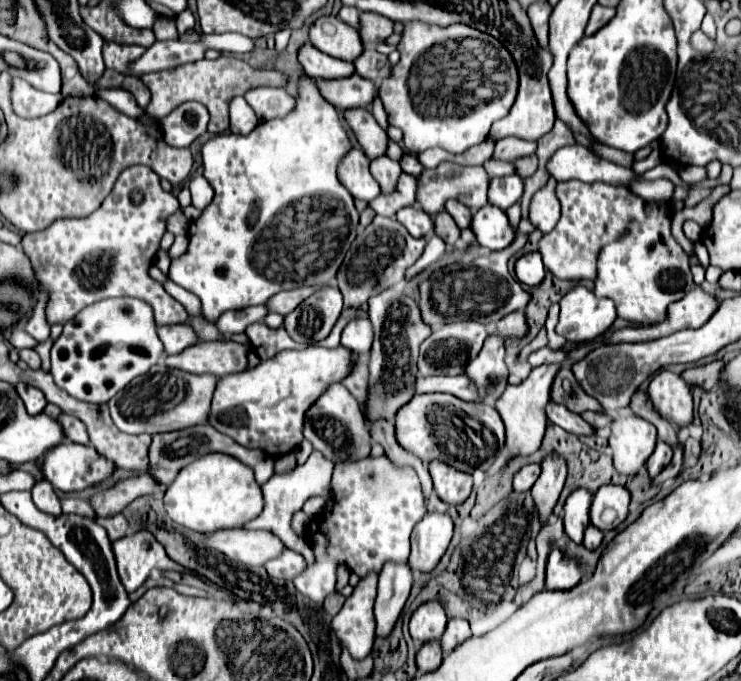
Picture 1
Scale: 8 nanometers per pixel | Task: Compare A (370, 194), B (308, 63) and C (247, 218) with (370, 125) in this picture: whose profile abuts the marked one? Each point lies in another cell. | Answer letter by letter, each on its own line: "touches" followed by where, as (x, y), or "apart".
A: touches (365, 154)
B: apart
C: touches (345, 122)

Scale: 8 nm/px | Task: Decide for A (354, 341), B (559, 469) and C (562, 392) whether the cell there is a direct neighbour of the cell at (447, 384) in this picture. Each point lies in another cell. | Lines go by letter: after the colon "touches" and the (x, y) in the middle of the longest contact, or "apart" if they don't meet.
A: apart
B: apart
C: apart

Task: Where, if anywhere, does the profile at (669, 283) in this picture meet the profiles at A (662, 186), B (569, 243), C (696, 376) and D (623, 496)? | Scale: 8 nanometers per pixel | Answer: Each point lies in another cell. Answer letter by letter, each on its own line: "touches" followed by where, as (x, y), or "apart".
A: touches (657, 200)
B: touches (605, 245)
C: apart
D: apart

